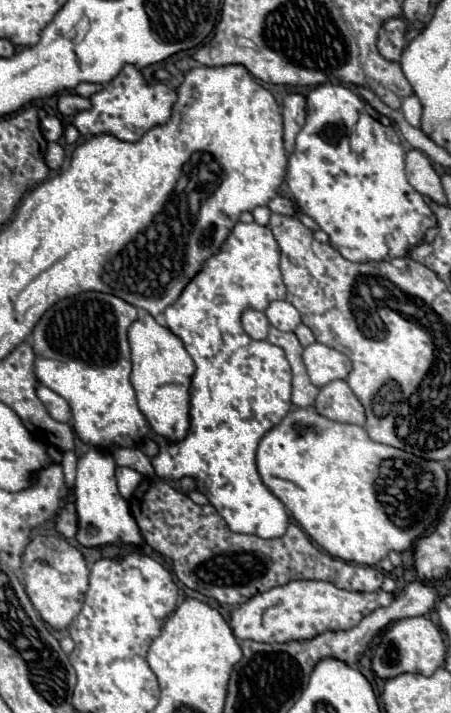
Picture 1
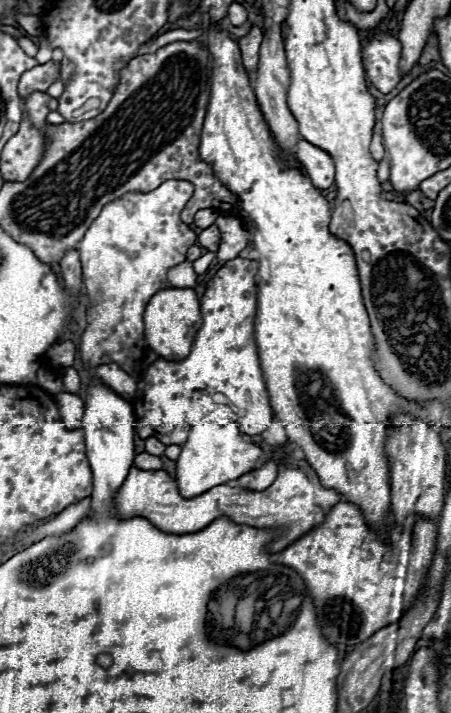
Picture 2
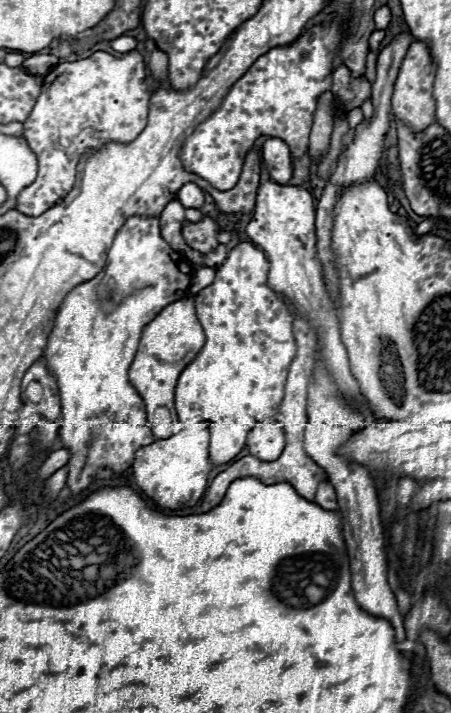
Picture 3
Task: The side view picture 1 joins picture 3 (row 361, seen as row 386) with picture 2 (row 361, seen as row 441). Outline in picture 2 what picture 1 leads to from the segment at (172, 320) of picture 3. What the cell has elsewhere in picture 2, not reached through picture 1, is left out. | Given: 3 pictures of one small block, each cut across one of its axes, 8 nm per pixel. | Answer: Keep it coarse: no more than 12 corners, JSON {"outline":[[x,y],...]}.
{"outline":[[192,288],[152,296],[146,342],[164,360],[190,354],[202,326]]}

